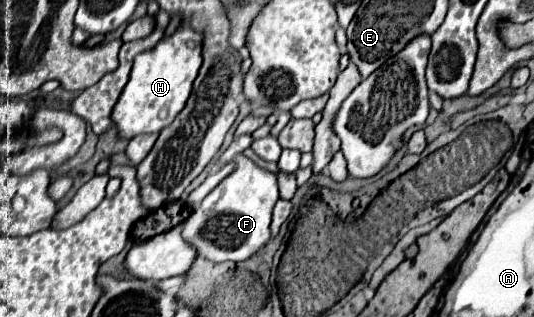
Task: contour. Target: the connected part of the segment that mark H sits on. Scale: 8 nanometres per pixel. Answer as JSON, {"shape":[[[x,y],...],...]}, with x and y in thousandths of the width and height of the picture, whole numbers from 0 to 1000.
{"shape":[[[339,73],[339,85],[331,85],[324,110],[305,117],[294,148],[257,174],[245,218],[245,249],[212,344],[212,388],[227,432],[245,438],[264,420],[298,420],[335,363],[350,325],[350,306],[358,300],[361,256],[380,192],[376,142],[380,110],[354,73]]]}

